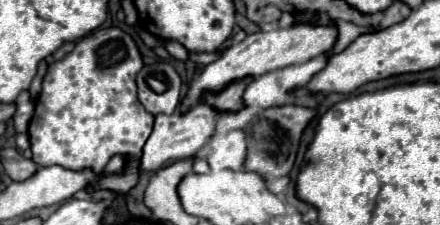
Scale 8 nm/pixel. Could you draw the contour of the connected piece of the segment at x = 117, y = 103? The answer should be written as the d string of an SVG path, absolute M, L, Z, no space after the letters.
M118 27L96 29L76 41L76 47L60 61L48 65L36 111L28 127L32 161L40 167L64 165L64 169L100 169L108 157L124 153L128 169L124 177L108 177L100 185L88 185L86 191L108 189L114 195L128 195L140 179L136 157L152 133L154 115L148 113L136 97L136 73L144 67L134 39Z

